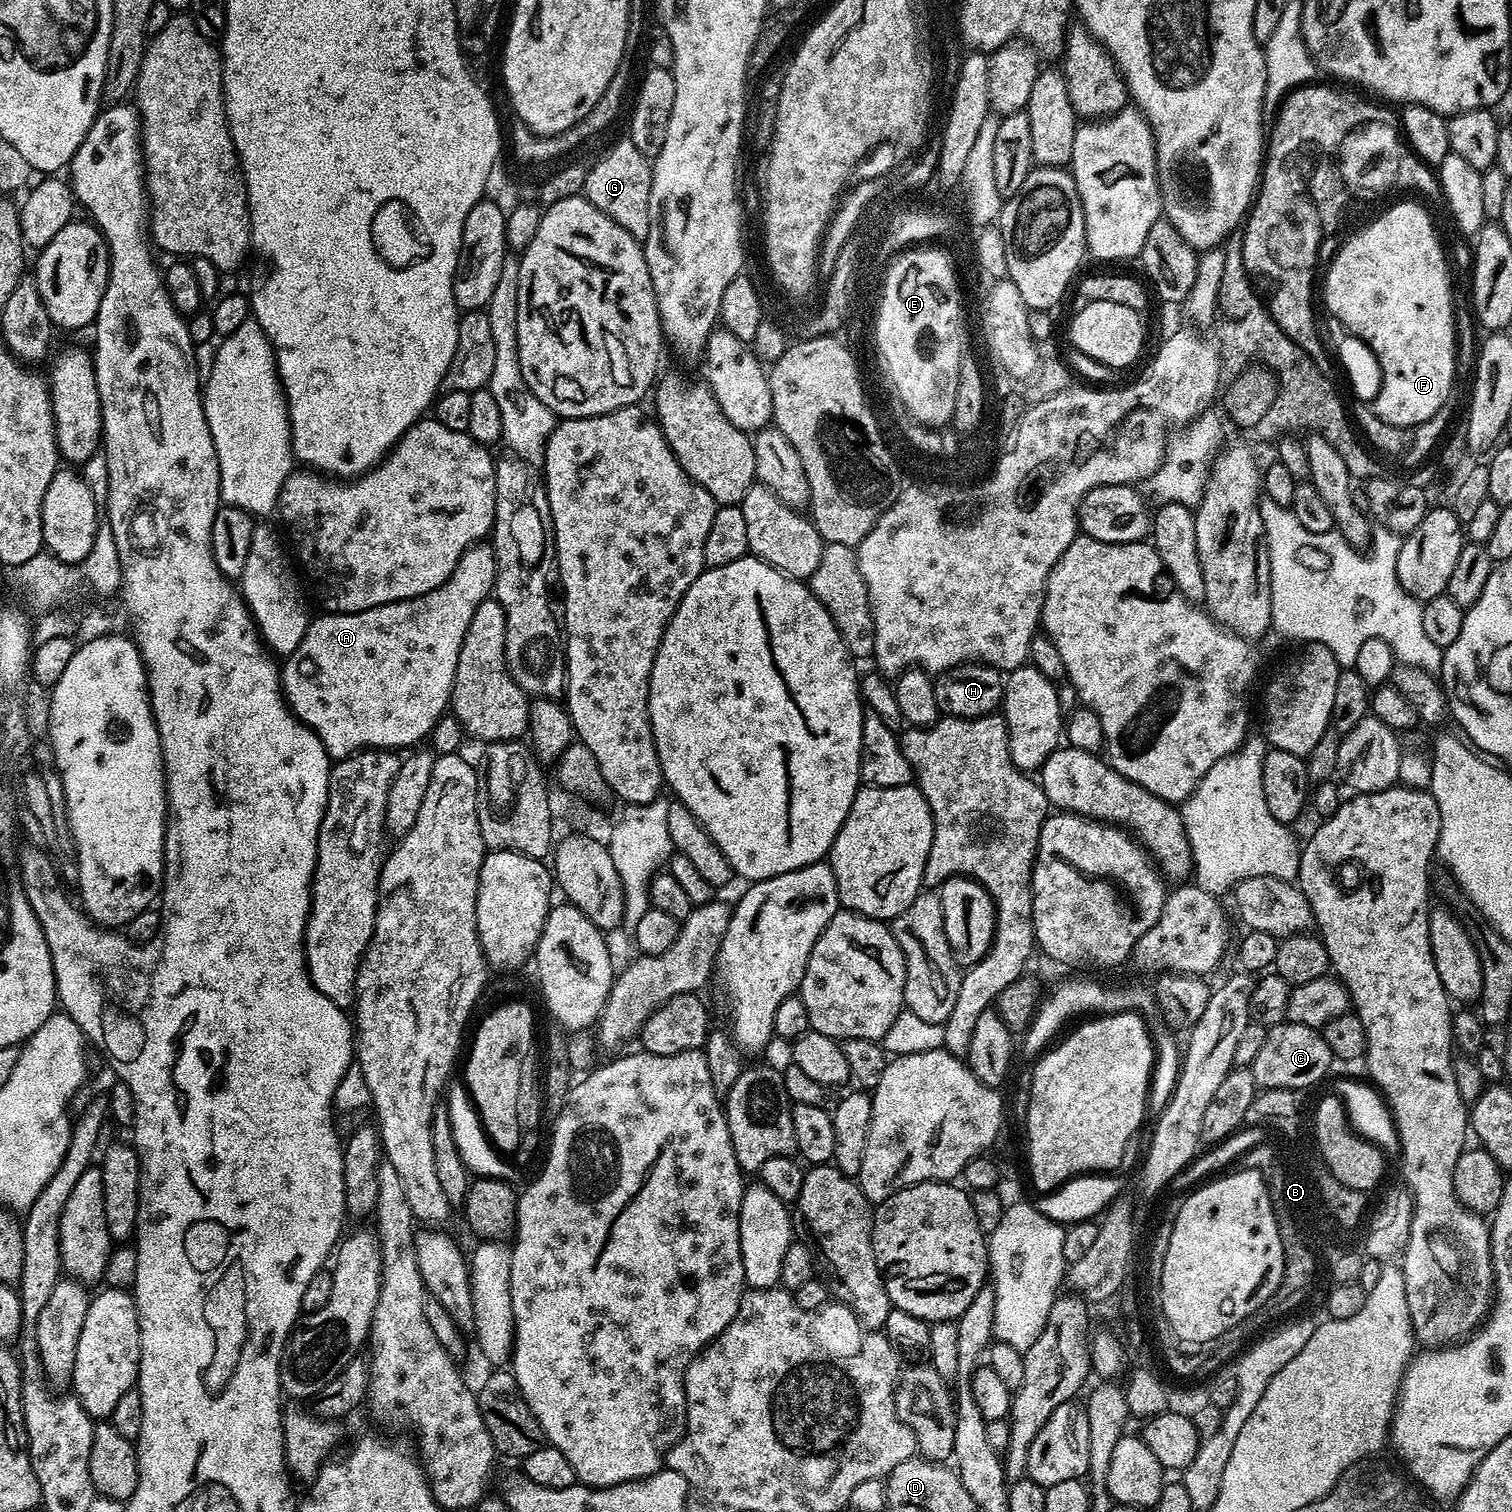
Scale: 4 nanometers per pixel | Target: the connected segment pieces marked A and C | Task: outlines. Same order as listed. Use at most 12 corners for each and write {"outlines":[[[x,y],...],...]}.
{"outlines":[[[496,586],[440,588],[309,619],[280,668],[333,761],[411,749],[449,711]],[[1268,1029],[1251,1070],[1261,1089],[1318,1083],[1332,1051],[1317,1029]]]}

